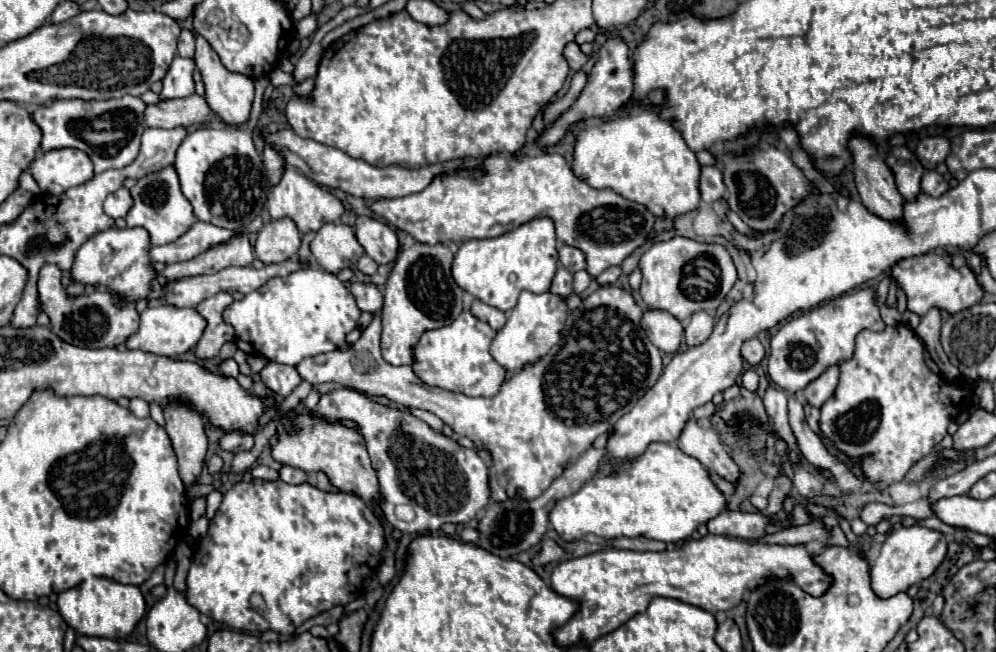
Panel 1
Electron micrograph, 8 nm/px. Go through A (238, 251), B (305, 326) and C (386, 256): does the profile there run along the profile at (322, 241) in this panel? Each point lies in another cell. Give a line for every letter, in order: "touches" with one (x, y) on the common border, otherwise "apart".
A: apart
B: touches (324, 269)
C: touches (357, 239)

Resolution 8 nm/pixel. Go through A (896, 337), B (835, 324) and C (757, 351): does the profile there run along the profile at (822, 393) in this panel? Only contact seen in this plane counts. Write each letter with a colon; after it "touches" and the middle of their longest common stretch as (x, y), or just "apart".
A: touches (835, 388)
B: touches (819, 376)
C: apart

